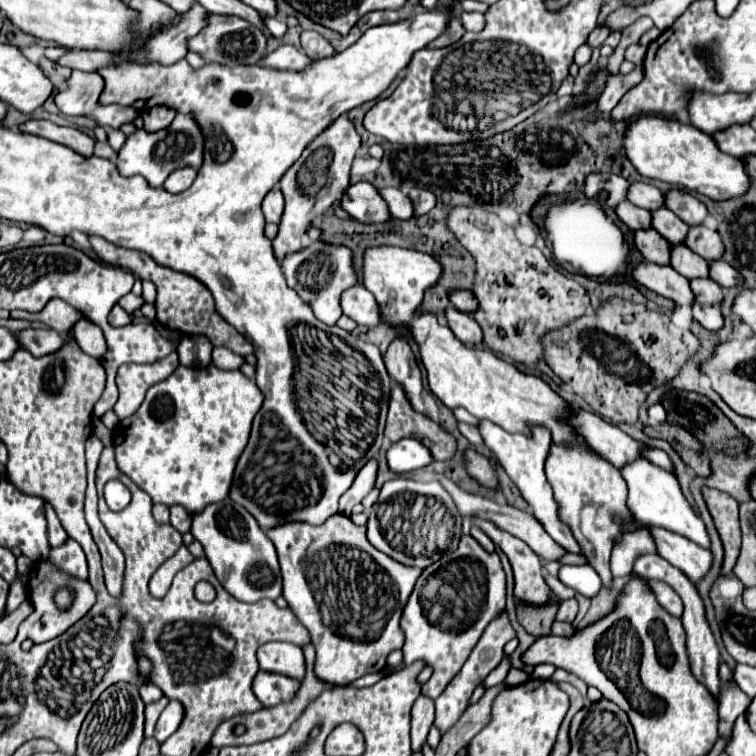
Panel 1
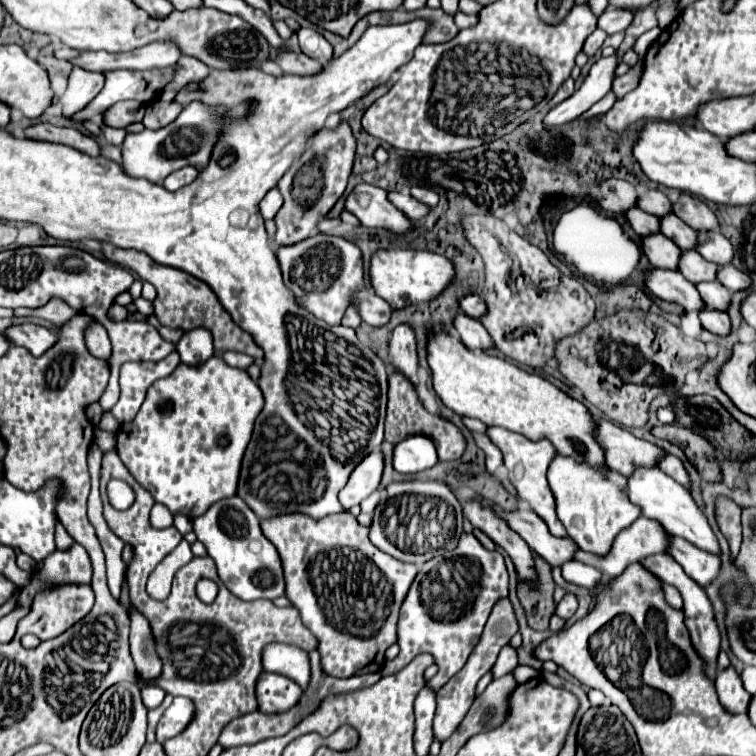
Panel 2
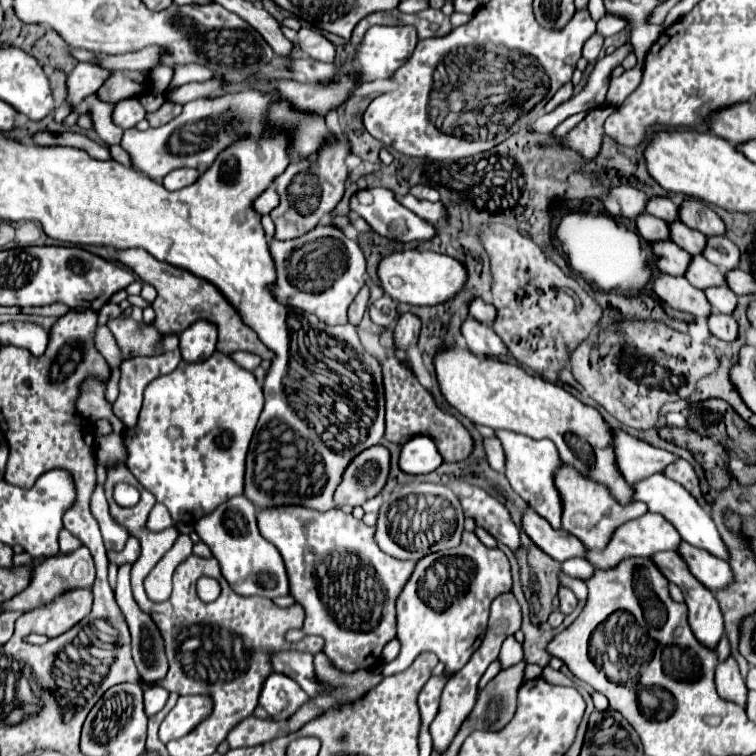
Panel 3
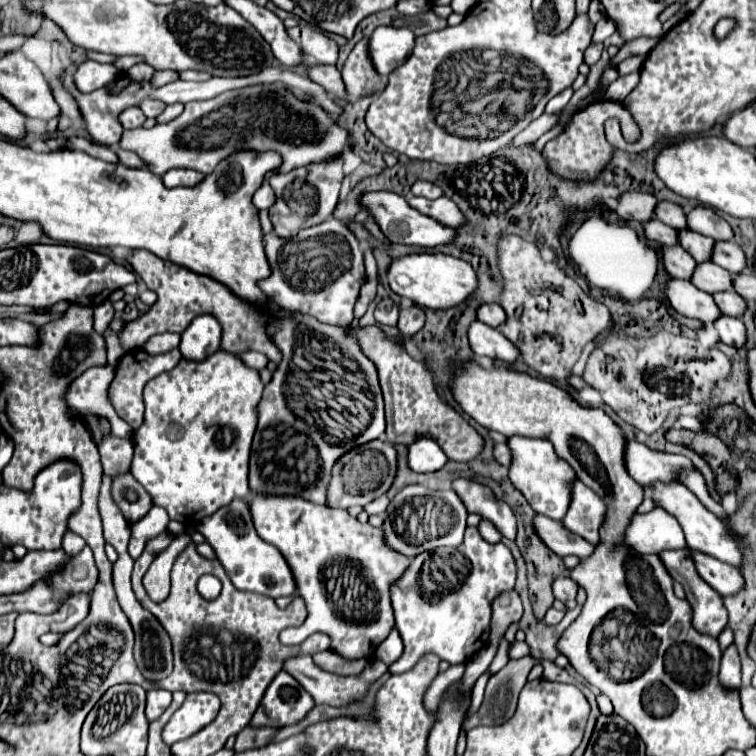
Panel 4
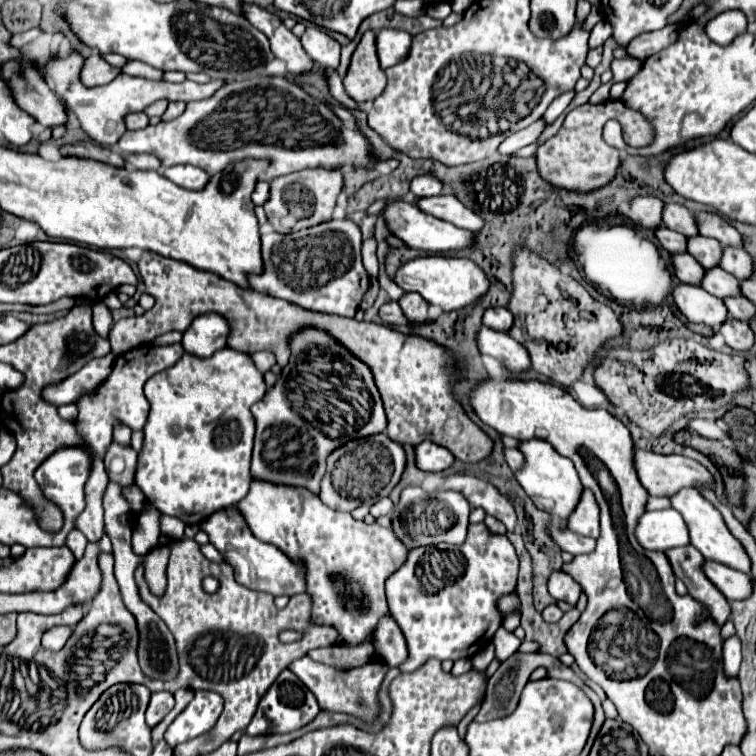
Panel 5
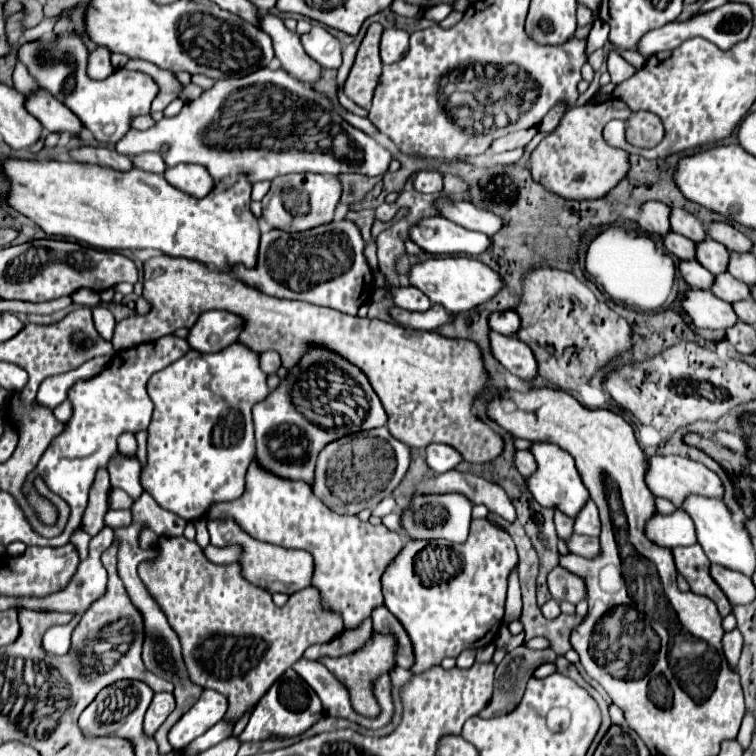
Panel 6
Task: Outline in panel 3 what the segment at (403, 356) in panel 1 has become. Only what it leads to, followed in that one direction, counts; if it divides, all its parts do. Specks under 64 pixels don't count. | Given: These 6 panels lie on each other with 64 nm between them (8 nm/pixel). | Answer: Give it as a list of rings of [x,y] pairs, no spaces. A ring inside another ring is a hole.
[[[412,312],[400,314],[400,316],[398,316],[396,330],[394,330],[396,346],[398,346],[400,350],[406,352],[406,346],[408,346],[408,344],[416,344],[416,340],[418,340],[418,332],[420,332],[420,326],[422,326],[422,322],[420,322],[418,316],[414,316]]]

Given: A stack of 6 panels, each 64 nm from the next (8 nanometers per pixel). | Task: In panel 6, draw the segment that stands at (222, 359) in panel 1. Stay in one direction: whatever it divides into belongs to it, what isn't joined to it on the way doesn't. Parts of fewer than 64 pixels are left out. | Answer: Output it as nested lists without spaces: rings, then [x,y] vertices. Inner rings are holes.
[[[262,352],[262,354],[260,354],[260,368],[262,368],[266,374],[276,374],[280,366],[282,366],[282,362],[280,362],[278,352]]]

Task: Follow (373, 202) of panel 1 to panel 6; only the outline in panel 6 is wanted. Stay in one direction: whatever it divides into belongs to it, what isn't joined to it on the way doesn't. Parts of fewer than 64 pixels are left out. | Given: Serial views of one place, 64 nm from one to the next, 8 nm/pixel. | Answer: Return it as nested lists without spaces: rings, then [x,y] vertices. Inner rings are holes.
[[[434,216],[420,220],[410,230],[410,240],[414,240],[422,250],[430,254],[470,254],[478,256],[490,248],[490,236],[482,232],[466,230],[446,218]]]

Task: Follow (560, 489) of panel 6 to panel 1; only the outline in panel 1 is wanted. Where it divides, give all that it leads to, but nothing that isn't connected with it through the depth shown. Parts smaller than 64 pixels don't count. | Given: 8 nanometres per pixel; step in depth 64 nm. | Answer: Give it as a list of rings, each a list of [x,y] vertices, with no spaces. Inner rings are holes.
[[[482,420],[480,426],[478,426],[486,446],[492,450],[492,454],[498,458],[500,466],[506,470],[506,474],[510,476],[510,480],[518,486],[522,498],[528,502],[528,506],[532,508],[534,516],[544,524],[546,532],[560,544],[564,546],[568,552],[580,552],[580,546],[578,542],[574,540],[570,528],[560,522],[558,518],[558,504],[552,496],[552,488],[546,480],[546,474],[544,474],[544,464],[546,464],[546,456],[548,456],[548,450],[550,450],[550,430],[548,428],[540,428],[540,426],[534,426],[532,428],[532,438],[526,438],[524,434],[510,434],[506,430],[502,430],[500,426],[488,422],[488,420]]]

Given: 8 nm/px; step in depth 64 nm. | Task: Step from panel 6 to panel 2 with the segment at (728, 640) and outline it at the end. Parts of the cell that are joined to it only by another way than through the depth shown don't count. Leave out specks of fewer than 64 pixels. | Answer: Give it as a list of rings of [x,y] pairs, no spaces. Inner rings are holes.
[[[728,666],[716,672],[716,692],[720,698],[720,704],[736,714],[736,712],[746,712],[748,702],[750,702],[750,694],[742,688],[742,680],[740,674]]]

